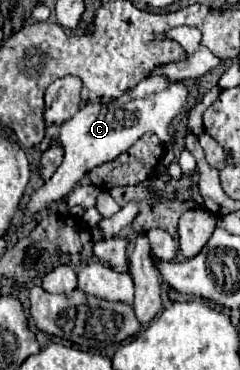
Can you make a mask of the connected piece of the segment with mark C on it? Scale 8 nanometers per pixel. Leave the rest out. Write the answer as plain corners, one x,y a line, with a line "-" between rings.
148,76
118,100
108,104
86,104
80,108
72,120
60,126
60,144
64,148
62,164
52,174
52,178
30,196
24,214
34,216
46,210
52,202
66,198
90,170
114,160
146,132
154,132
164,144
170,144
168,124
180,112
184,102
186,88
180,82
170,82
164,76

